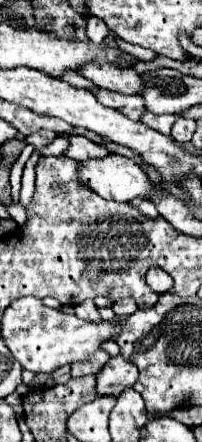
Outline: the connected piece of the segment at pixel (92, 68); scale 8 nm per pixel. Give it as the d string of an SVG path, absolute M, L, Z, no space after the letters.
M88 63L82 75L90 79L94 85L108 91L118 91L124 95L134 95L144 91L144 81L138 71L134 69L116 71L116 67L106 67L106 65L108 63Z

